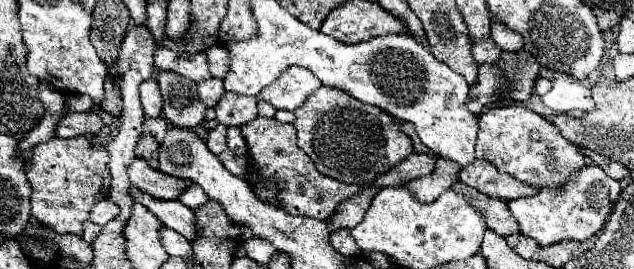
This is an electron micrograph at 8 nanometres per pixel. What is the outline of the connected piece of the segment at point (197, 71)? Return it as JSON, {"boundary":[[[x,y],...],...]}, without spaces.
{"boundary":[[[162,47],[162,49],[156,49],[154,53],[154,65],[158,71],[168,69],[192,79],[194,83],[212,79],[212,73],[208,69],[208,59],[204,53],[180,53],[180,51]]]}

